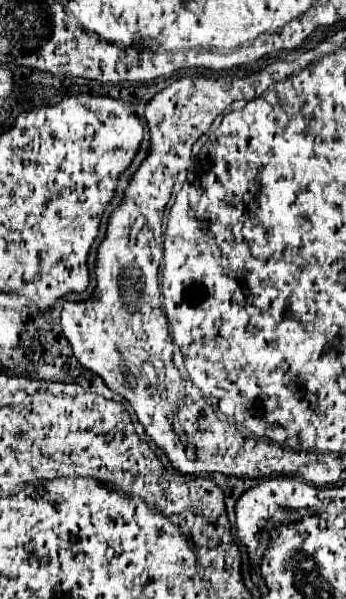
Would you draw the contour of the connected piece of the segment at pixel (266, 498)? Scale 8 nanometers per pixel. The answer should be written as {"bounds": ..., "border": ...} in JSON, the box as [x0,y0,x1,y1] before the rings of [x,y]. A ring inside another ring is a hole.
{"bounds":[236,479,296,565],"border":[[[266,479],[250,487],[236,501],[237,535],[246,547],[252,565],[257,558],[257,535],[260,527],[264,527],[264,519],[272,517],[278,507],[288,507],[292,503],[292,491],[288,487],[296,487],[292,479]]]}

